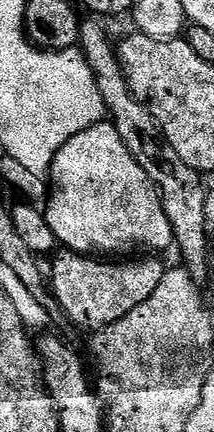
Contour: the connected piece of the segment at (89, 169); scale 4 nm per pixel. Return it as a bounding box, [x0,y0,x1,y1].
[44,123,174,254]

